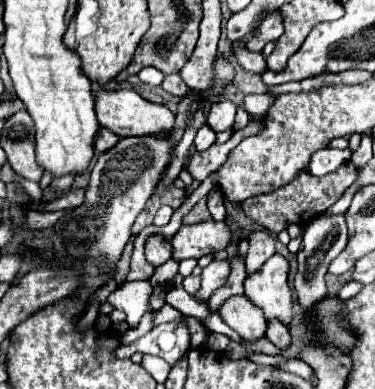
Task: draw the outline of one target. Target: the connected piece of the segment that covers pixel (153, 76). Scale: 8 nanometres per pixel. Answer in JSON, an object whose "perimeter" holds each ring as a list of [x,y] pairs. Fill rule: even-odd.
{"perimeter":[[[145,67],[137,75],[146,84],[159,86],[164,80],[164,74],[154,67]]]}

